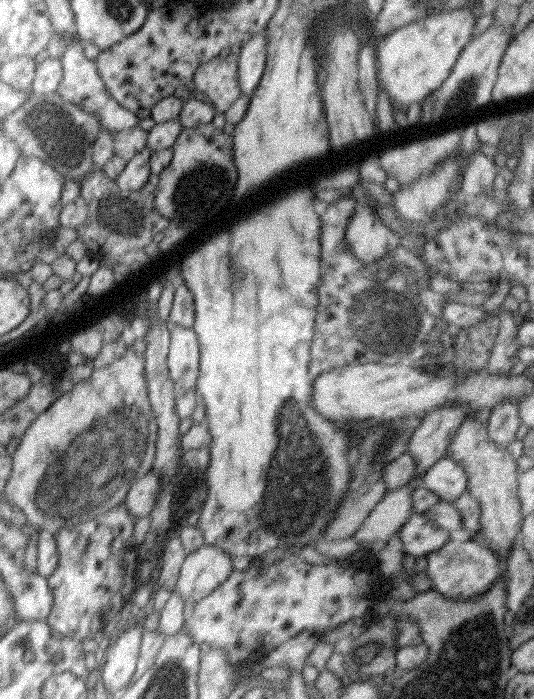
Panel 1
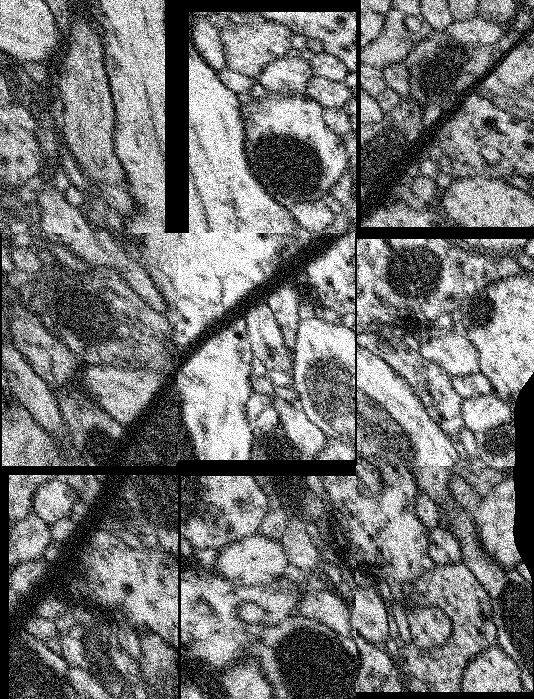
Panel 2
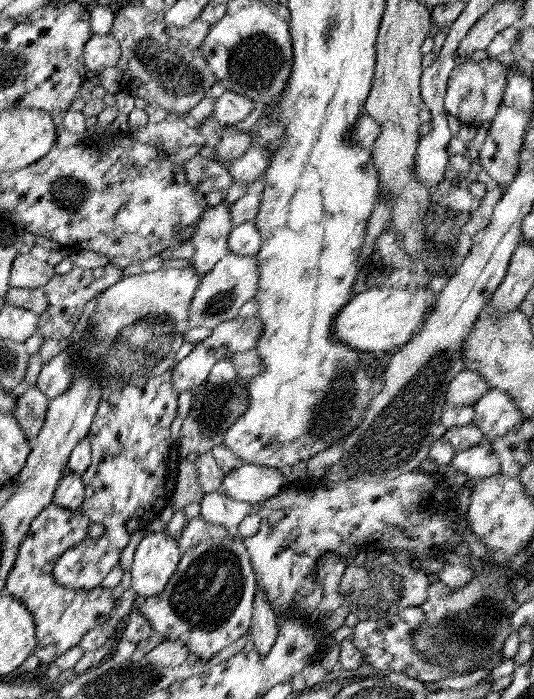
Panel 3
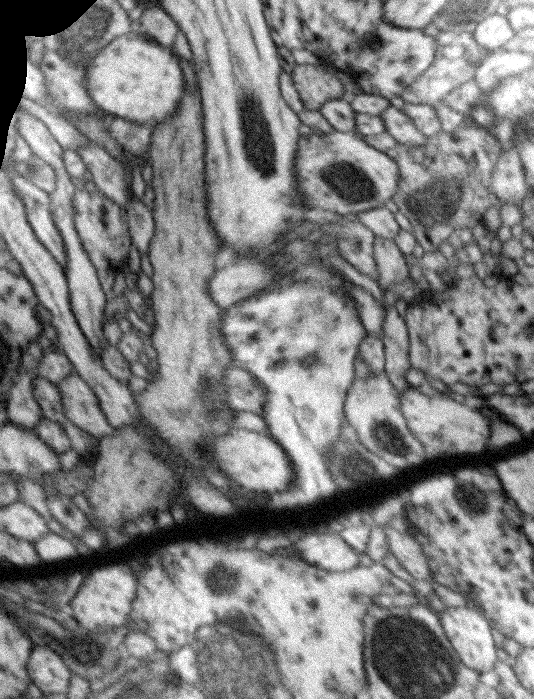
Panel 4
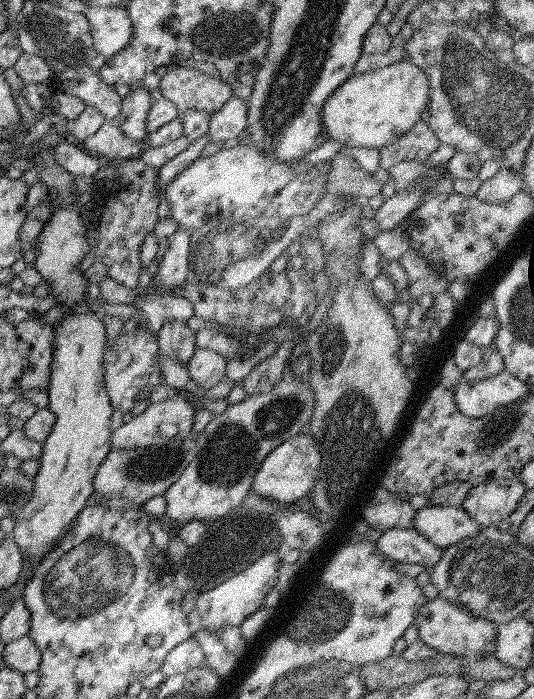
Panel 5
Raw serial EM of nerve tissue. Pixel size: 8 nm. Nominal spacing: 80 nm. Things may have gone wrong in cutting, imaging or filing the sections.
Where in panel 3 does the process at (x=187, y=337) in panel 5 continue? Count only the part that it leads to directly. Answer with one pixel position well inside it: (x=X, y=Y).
(x=210, y=239)

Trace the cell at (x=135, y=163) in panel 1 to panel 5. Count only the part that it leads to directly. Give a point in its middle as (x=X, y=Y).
(x=136, y=107)

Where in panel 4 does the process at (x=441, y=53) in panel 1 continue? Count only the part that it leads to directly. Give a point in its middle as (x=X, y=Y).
(x=128, y=75)

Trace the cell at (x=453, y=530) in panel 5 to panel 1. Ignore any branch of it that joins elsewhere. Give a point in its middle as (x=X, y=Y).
(x=447, y=479)

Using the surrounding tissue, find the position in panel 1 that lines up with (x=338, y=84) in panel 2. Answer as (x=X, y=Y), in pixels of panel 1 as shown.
(x=161, y=127)

